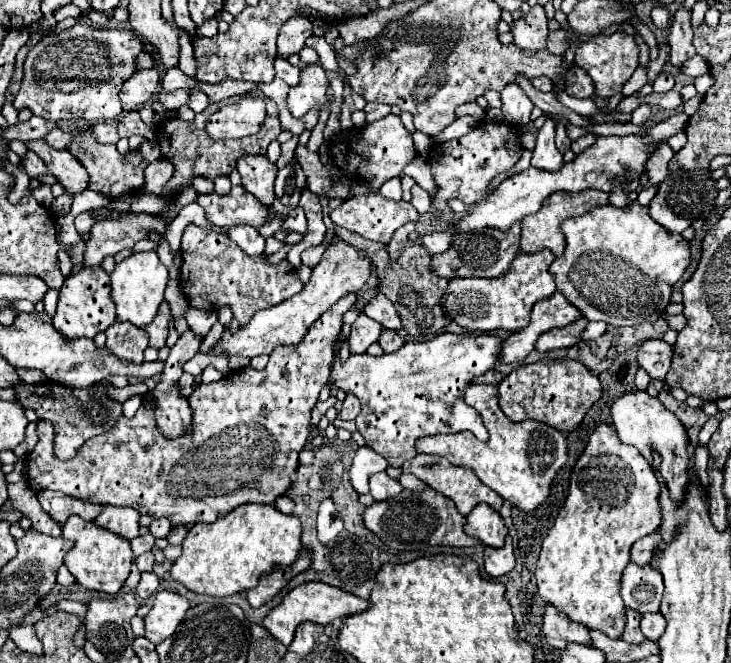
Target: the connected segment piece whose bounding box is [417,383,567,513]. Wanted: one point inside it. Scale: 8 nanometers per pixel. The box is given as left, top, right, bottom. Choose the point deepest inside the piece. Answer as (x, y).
(521, 460)

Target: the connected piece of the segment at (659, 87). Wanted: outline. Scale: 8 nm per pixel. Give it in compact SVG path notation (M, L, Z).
M659 73L659 77L653 83L653 93L667 93L675 85L675 79L671 73Z

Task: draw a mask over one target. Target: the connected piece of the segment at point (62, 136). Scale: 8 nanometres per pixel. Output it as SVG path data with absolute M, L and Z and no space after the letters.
M55 129L55 131L47 133L43 137L43 141L47 141L49 147L53 147L53 149L65 149L71 143L71 135L65 133L65 131L61 131L61 129Z

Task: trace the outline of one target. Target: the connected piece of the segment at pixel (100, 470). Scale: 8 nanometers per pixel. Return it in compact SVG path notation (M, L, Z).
M347 295L335 307L325 311L325 315L315 321L303 343L295 347L279 345L265 369L255 371L253 367L231 371L229 377L223 377L217 383L197 385L193 395L189 397L189 405L193 409L193 433L179 439L165 439L155 425L153 409L141 407L133 419L121 417L115 427L107 433L97 435L79 447L75 459L61 461L53 455L53 425L51 421L37 423L39 443L29 453L29 481L35 491L51 489L61 491L65 495L93 501L101 505L117 505L117 507L133 507L141 515L151 517L167 517L173 525L195 525L195 523L213 523L219 517L225 517L235 507L245 503L275 503L277 497L285 495L291 485L291 475L297 471L297 457L309 437L309 419L311 409L317 403L319 391L327 385L329 365L333 361L331 343L341 333L341 317L355 305L357 295Z

